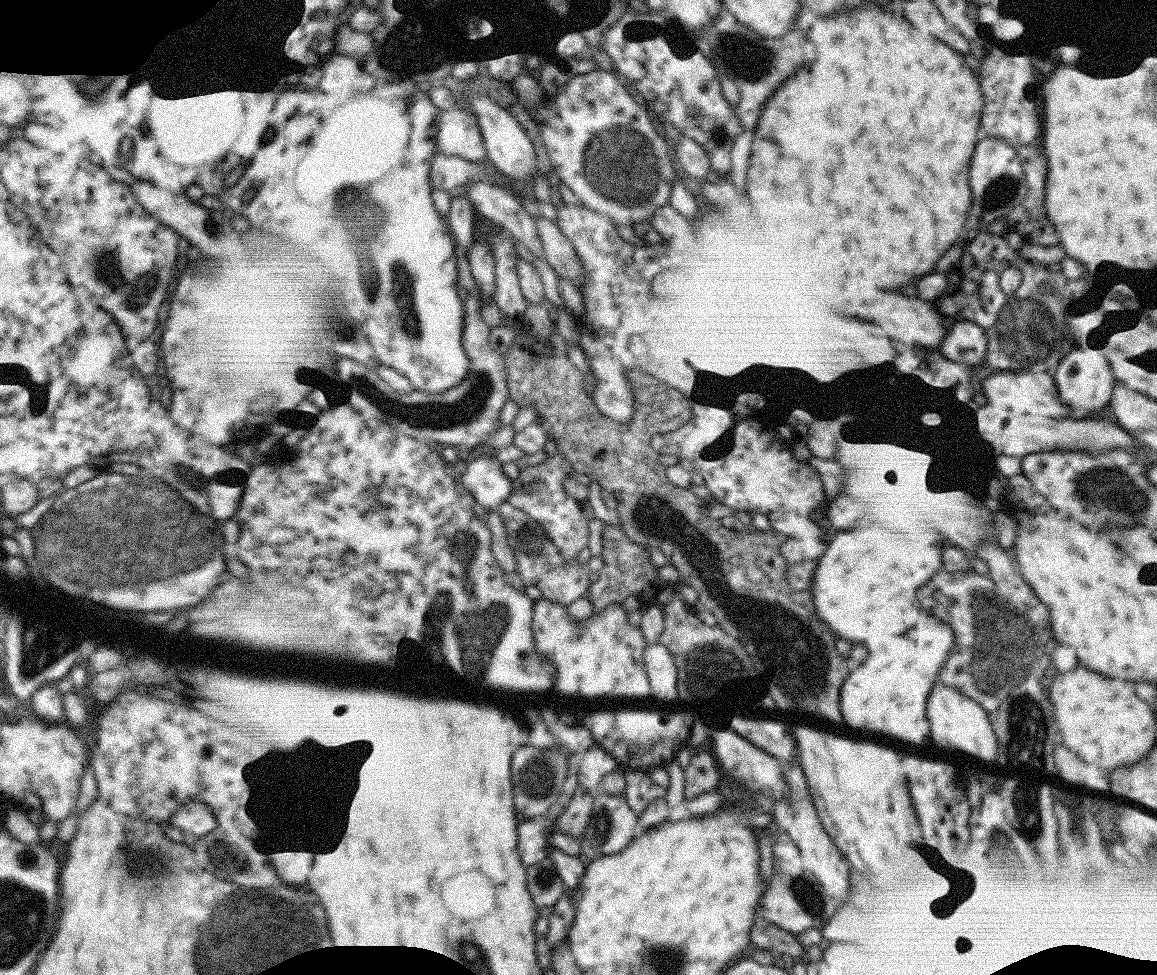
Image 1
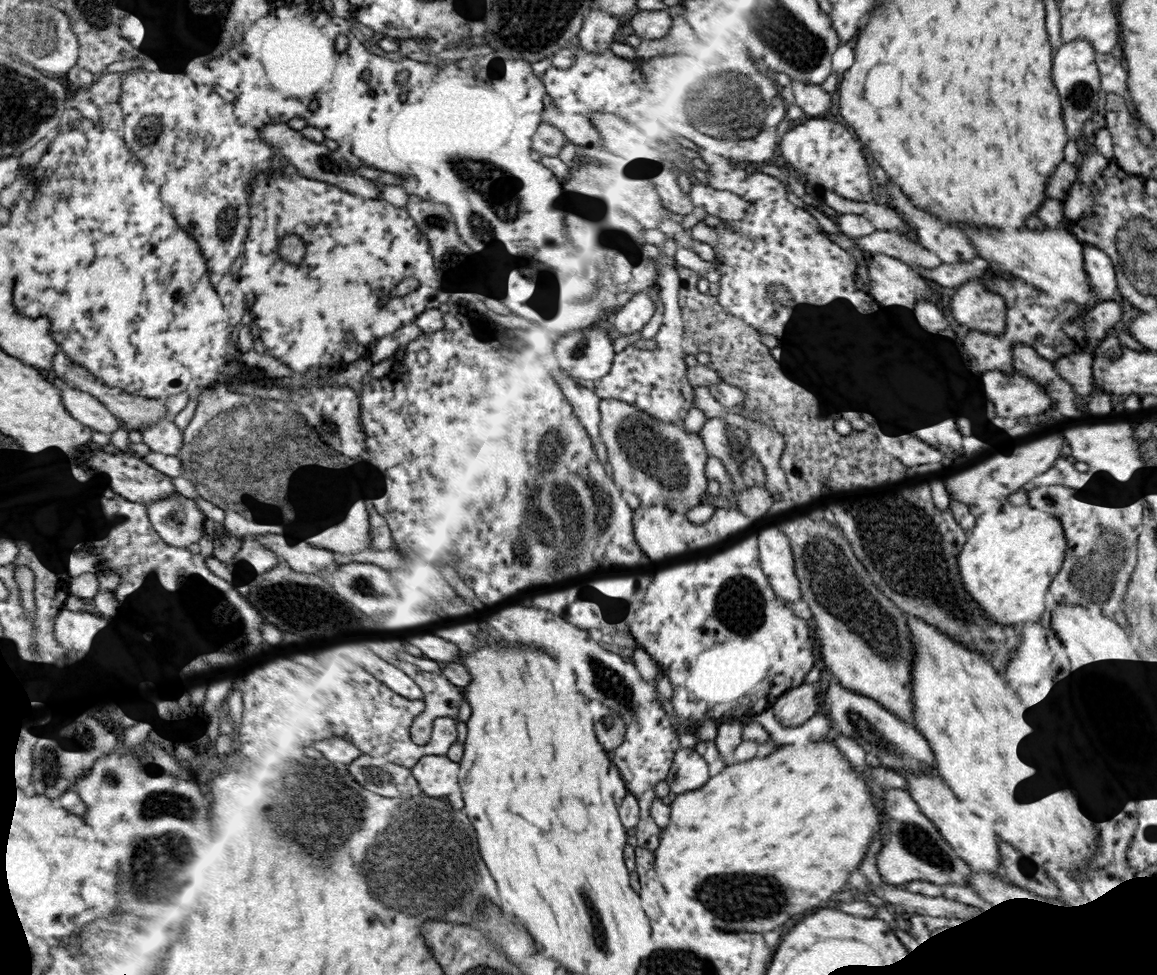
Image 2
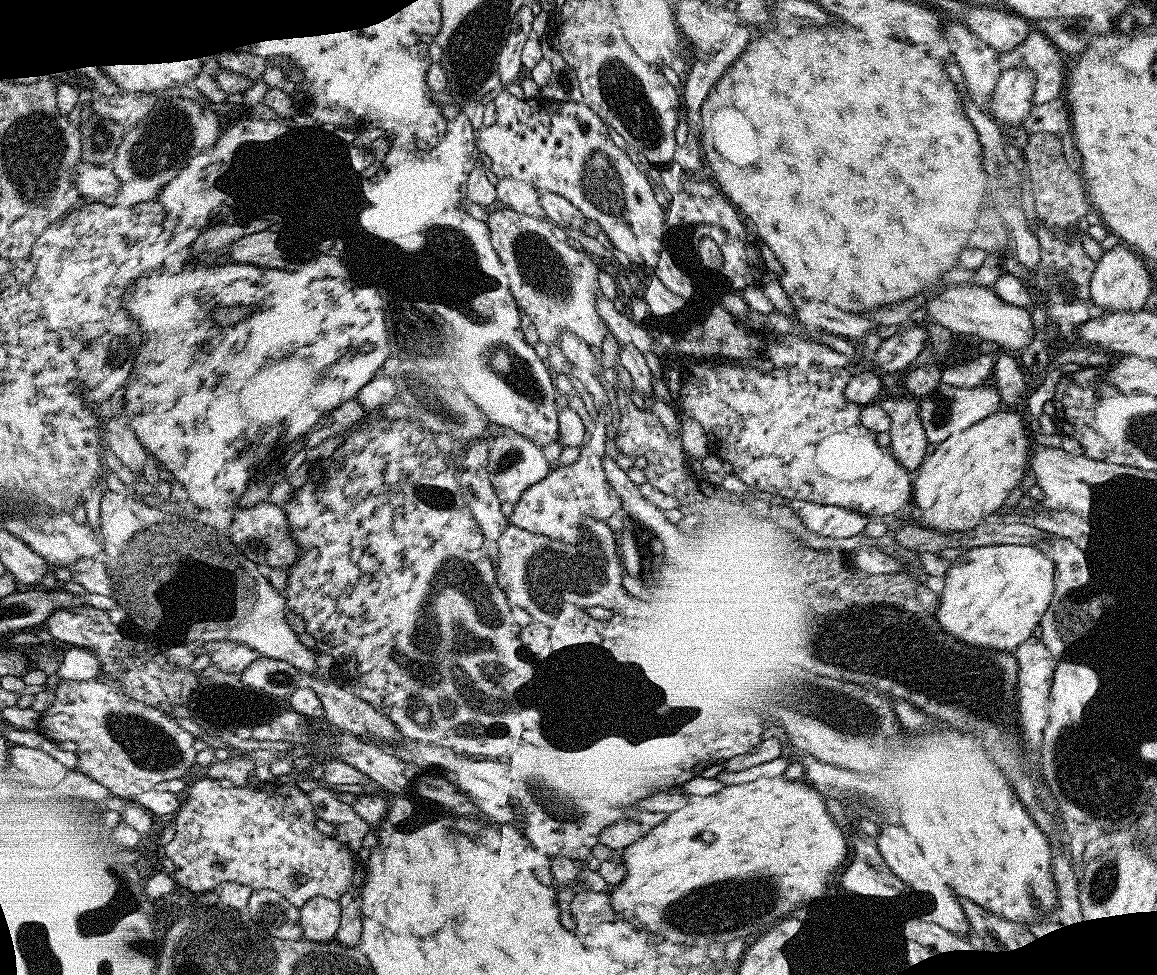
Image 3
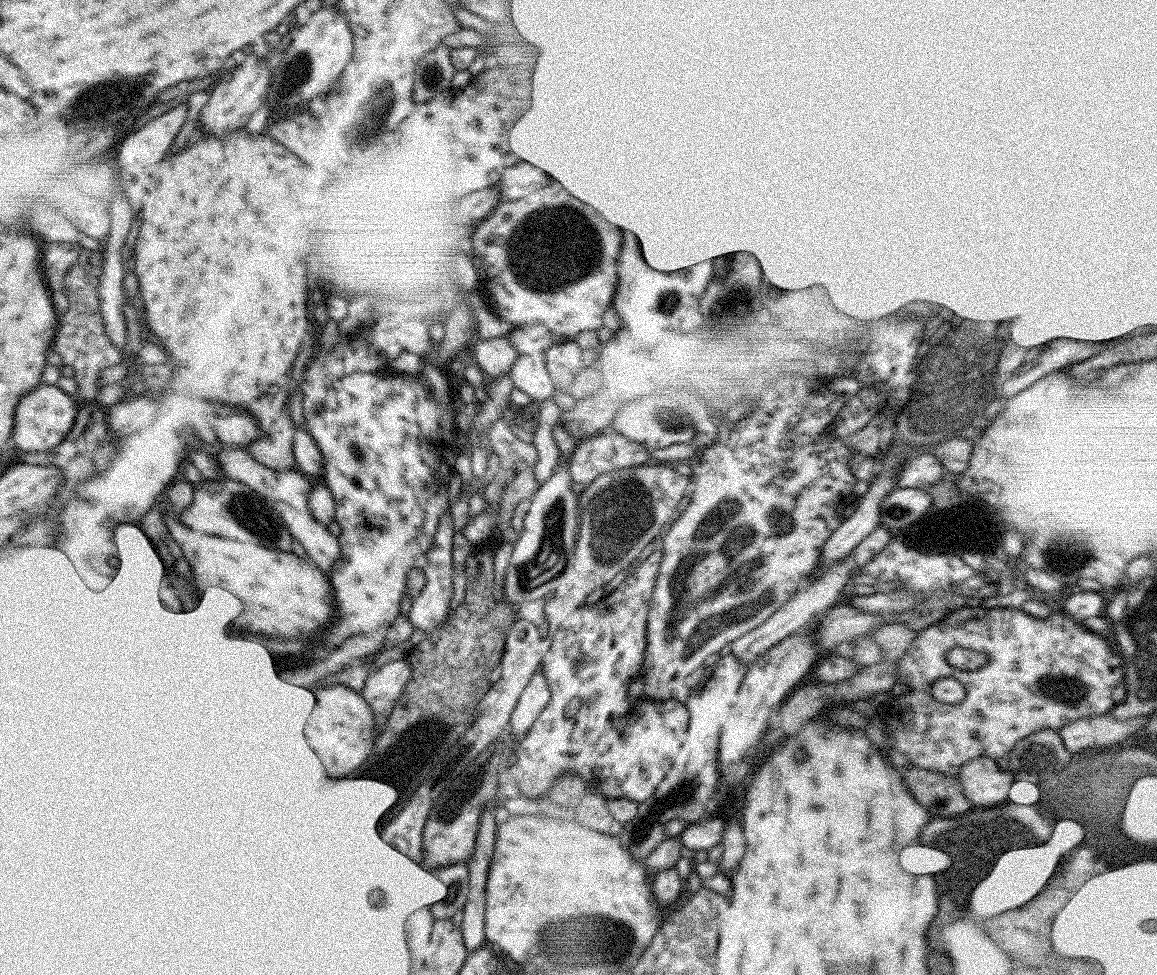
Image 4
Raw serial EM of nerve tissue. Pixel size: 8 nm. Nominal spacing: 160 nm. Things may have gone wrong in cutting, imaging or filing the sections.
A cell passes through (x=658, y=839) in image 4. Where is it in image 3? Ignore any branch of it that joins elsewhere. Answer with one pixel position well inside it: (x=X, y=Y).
(x=563, y=822)

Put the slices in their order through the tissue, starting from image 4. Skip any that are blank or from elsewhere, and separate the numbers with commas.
4, 3, 2, 1

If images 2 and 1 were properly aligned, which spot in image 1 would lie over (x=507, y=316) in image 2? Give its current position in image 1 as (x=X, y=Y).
(x=413, y=400)

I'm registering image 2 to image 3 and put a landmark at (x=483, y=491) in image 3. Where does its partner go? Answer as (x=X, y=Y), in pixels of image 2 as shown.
(x=569, y=376)

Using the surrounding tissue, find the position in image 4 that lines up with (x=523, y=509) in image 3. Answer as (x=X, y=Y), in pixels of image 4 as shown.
(x=654, y=449)

